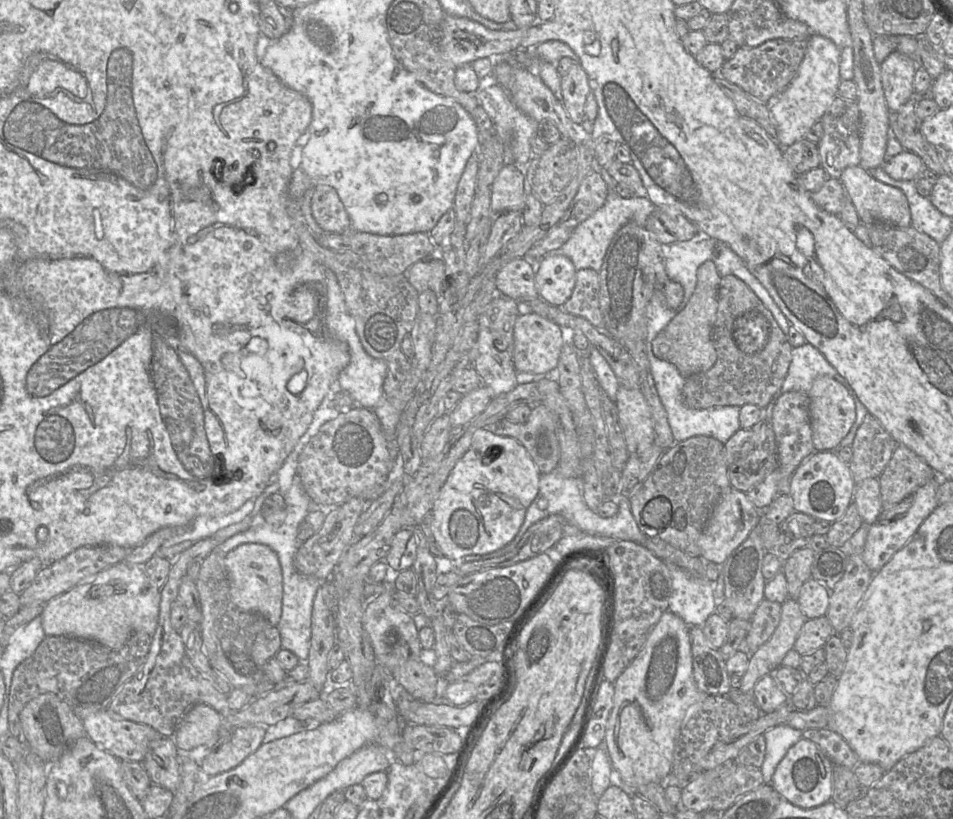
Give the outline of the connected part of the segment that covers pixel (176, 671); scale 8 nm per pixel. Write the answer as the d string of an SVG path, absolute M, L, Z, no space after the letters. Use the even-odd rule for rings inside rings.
M212 537L205 538L194 543L189 549L180 553L177 560L171 560L171 569L168 578L160 589L161 600L159 605L159 617L156 630L154 632L150 650L143 666L135 673L119 690L109 704L107 710L120 716L123 719L137 723L150 725L162 736L173 736L180 720L185 713L194 705L204 703L215 709L223 718L229 716L233 711L228 704L227 694L216 689L213 684L204 678L193 666L182 642L179 631L175 630L170 621L170 611L173 603L177 600L180 584L186 574L188 566L194 561L203 561L212 553L218 545Z

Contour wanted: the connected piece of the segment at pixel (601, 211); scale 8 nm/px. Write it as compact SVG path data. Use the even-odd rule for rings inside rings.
M615 190L609 191L604 205L596 210L588 219L579 224L568 241L559 248L574 264L575 269L601 269L606 251L615 234L627 223L635 222L645 226L647 217L656 209L656 206L644 197L623 198Z

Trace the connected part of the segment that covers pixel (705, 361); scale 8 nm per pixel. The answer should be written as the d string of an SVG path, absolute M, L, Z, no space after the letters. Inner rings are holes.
M712 261L701 264L697 270L696 288L689 302L651 342L654 355L672 363L685 378L709 370L717 360L712 329L716 320L720 280L721 275Z

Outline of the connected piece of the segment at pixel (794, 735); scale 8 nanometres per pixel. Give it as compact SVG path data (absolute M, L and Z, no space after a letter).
M787 724L777 725L763 733L766 740L766 753L760 771L765 784L771 784L777 765L790 747L802 739L802 731Z

